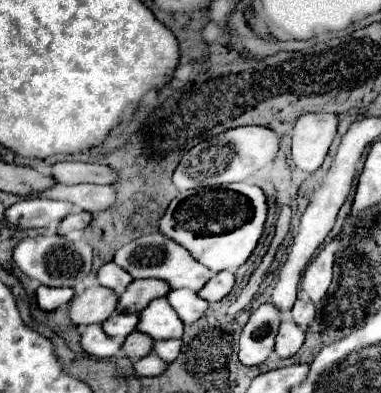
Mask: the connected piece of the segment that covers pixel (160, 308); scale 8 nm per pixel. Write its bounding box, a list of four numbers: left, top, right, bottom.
[137,297,183,341]

